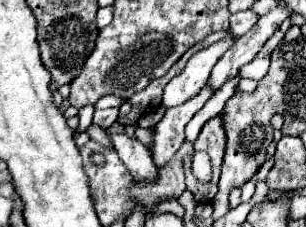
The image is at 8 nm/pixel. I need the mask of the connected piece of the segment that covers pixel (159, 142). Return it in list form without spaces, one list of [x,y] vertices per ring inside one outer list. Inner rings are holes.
[[[205,84],[201,88],[201,92],[197,96],[193,96],[191,100],[173,106],[165,112],[163,120],[155,126],[155,138],[153,138],[153,162],[155,166],[163,166],[167,164],[167,160],[171,160],[171,156],[179,150],[179,146],[185,140],[185,126],[187,122],[193,118],[195,112],[199,112],[203,108],[203,104],[215,94],[215,90]]]

